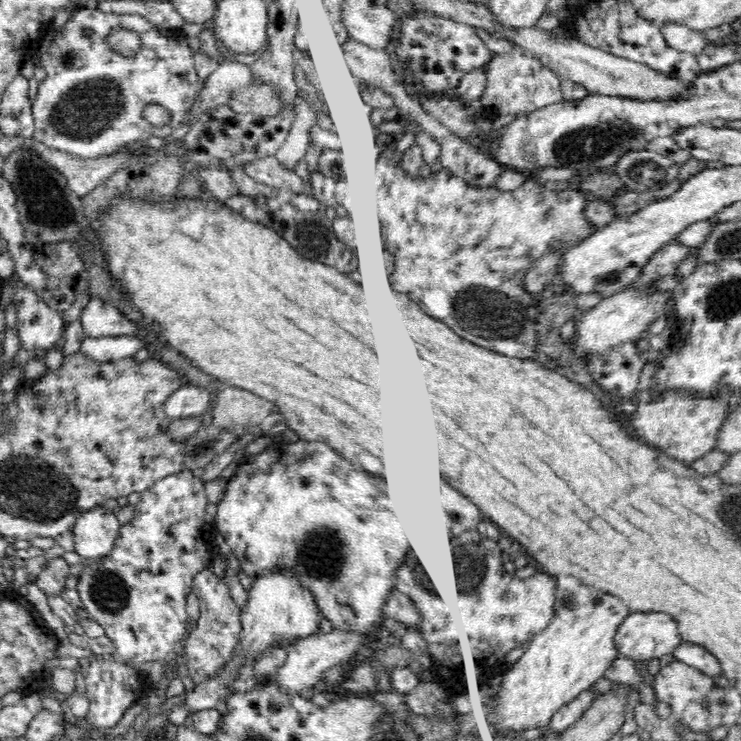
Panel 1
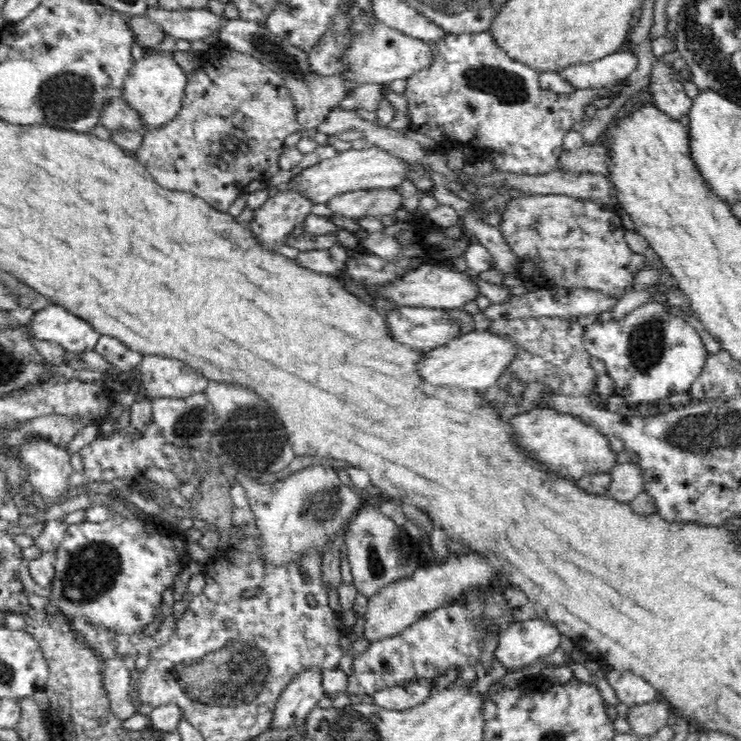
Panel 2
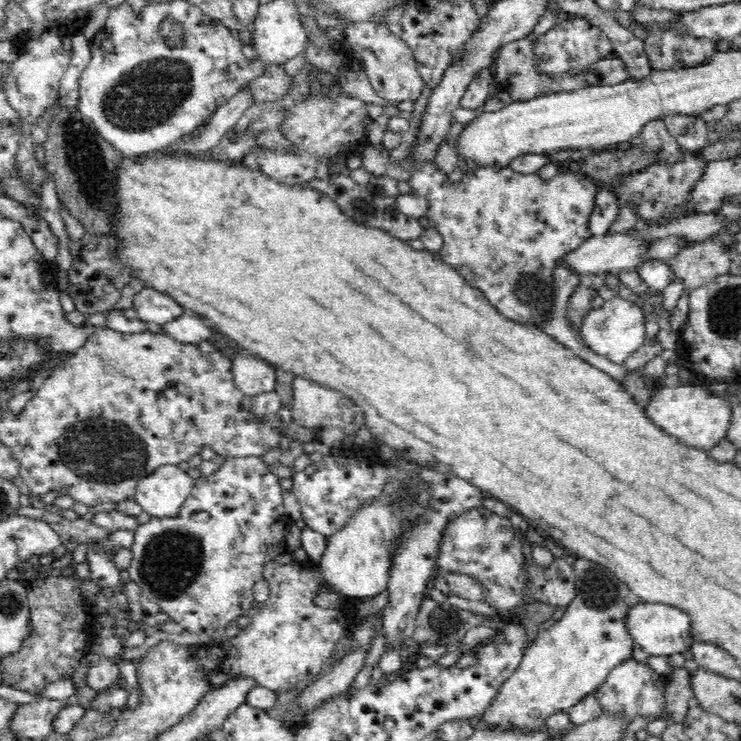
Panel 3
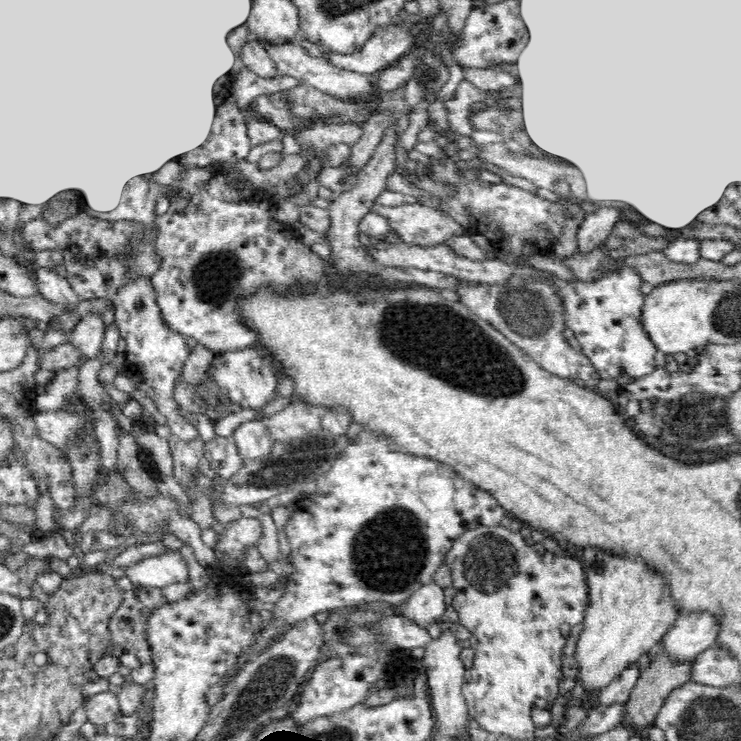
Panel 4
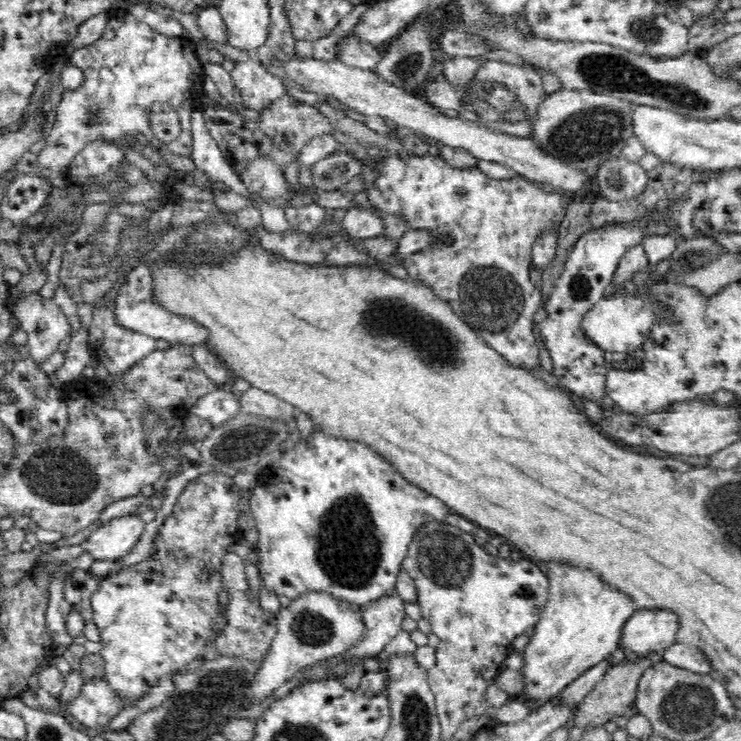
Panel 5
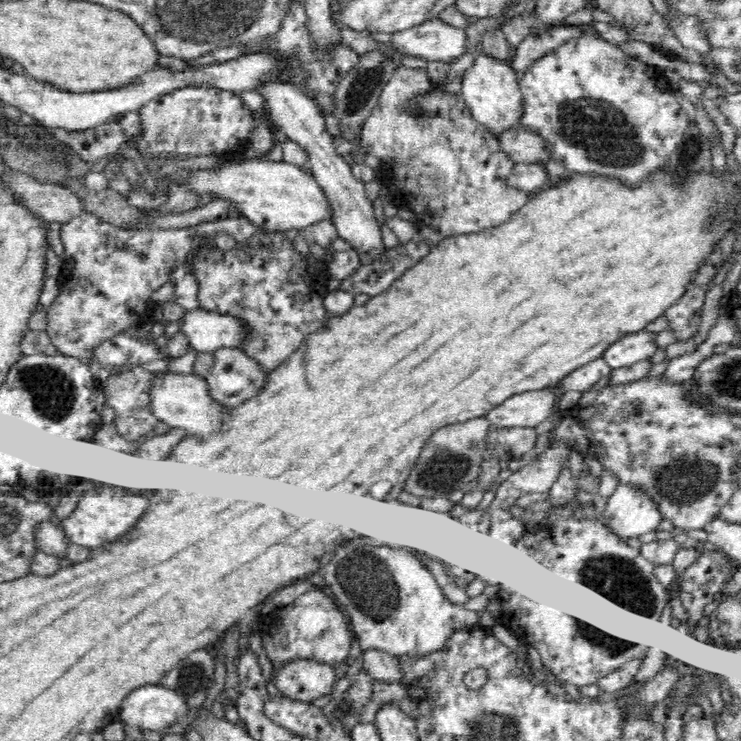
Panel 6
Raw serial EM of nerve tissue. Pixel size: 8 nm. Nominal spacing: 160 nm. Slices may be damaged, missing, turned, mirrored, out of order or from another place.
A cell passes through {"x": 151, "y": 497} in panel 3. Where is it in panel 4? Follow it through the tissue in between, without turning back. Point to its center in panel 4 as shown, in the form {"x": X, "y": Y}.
{"x": 163, "y": 570}

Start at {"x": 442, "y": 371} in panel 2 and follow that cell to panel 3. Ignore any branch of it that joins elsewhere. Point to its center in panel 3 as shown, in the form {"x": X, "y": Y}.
{"x": 615, "y": 330}

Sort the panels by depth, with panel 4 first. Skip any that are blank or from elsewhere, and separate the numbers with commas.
4, 5, 1, 3, 6, 2

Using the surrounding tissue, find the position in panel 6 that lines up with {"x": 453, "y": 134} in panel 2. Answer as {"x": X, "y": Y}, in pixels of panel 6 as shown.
{"x": 221, "y": 163}

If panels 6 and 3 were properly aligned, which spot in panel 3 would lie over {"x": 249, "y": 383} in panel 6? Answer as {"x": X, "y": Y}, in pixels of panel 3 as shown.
{"x": 526, "y": 320}

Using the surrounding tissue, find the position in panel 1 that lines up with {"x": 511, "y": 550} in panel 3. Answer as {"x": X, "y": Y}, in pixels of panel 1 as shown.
{"x": 487, "y": 576}

